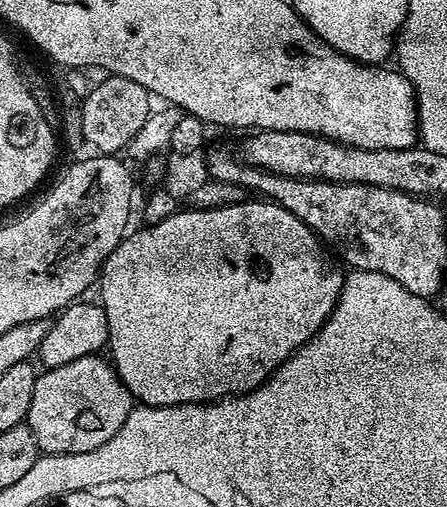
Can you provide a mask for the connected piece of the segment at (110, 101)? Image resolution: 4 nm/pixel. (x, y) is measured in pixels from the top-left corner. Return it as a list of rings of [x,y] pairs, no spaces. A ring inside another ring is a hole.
[[[104,77],[104,82],[95,82],[91,91],[82,99],[83,115],[81,116],[81,128],[83,129],[83,141],[88,147],[96,146],[98,153],[103,156],[115,156],[128,145],[134,143],[137,132],[147,122],[147,117],[153,112],[153,95],[137,80]]]

